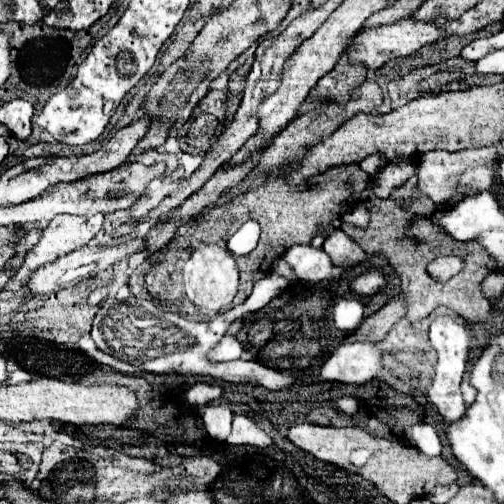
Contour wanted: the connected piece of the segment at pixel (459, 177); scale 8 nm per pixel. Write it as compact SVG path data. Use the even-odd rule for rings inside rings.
M499 144L477 146L459 152L441 152L433 150L421 156L419 162L419 192L429 196L433 202L445 202L455 196L455 190L461 186L461 192L467 190L491 190L497 178L495 166L499 162Z

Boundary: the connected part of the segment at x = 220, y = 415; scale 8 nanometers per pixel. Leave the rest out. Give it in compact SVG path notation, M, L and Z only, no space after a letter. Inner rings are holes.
M209 404L203 412L203 424L205 424L209 436L217 442L227 440L227 436L231 432L231 420L233 420L233 412L221 404Z

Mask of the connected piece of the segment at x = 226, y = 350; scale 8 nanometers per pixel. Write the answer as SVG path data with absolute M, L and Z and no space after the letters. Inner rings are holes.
M225 336L217 348L211 352L211 360L235 360L243 354L241 344L237 342L235 336Z

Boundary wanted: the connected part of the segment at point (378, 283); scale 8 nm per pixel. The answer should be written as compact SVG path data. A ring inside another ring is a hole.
M375 268L375 270L367 270L367 272L359 274L359 276L355 276L355 278L351 280L351 290L353 290L357 296L367 298L367 296L377 294L381 288L385 288L385 284L387 284L385 274L383 274L379 268Z

